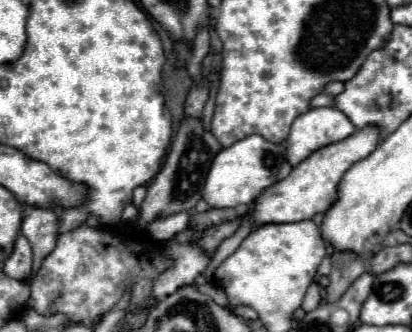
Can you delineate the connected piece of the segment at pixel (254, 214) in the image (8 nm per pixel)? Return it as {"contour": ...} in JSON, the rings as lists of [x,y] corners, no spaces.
{"contour":[[[365,127],[357,129],[353,135],[339,143],[331,143],[327,147],[317,149],[313,155],[309,155],[303,163],[293,167],[293,171],[277,181],[275,185],[267,187],[257,199],[249,213],[255,227],[269,225],[269,223],[295,223],[311,219],[315,213],[325,213],[337,195],[337,185],[343,177],[343,173],[357,161],[365,159],[379,143],[381,133],[377,127]]]}

